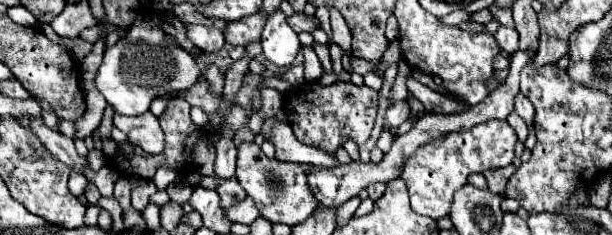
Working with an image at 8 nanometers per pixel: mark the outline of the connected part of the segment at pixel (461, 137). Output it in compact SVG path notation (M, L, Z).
M485 121L471 129L459 129L445 133L425 145L421 145L403 165L401 179L407 183L411 207L419 215L441 219L449 215L453 195L467 185L471 173L483 173L497 167L507 167L515 159L517 135L507 121Z

